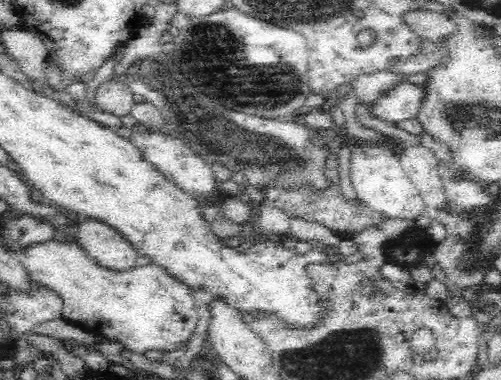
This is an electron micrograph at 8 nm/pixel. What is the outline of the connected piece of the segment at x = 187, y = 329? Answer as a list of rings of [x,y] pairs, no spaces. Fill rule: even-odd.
[[[55,239],[28,247],[27,251],[17,255],[17,259],[35,283],[49,288],[62,299],[62,319],[93,333],[94,336],[100,335],[122,343],[127,354],[133,352],[144,355],[146,351],[160,351],[163,355],[168,355],[179,349],[182,343],[186,343],[198,325],[199,314],[196,312],[190,289],[166,274],[159,266],[150,264],[115,273],[98,267],[75,242],[62,243]]]

